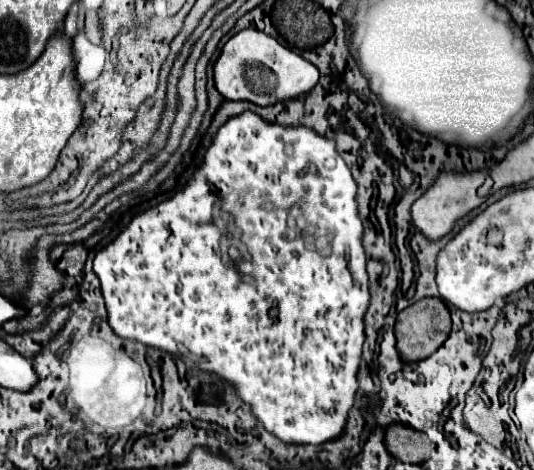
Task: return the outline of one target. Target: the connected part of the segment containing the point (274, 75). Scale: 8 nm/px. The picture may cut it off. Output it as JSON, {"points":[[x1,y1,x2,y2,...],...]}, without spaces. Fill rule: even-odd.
{"points":[[244,28,224,44,214,62,214,82,218,92,228,100,248,100,268,106,278,100,306,94,318,82,318,68,296,52,284,48,272,36,256,28]]}

